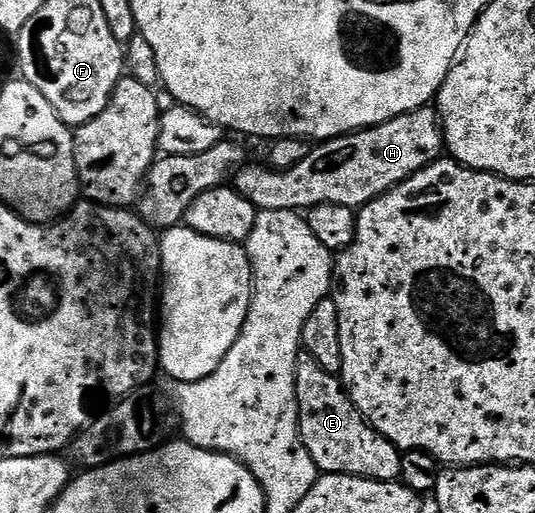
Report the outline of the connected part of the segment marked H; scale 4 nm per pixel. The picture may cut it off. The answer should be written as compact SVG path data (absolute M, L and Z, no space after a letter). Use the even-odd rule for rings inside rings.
M427 107L371 129L357 129L355 133L345 133L343 137L315 144L308 159L296 163L296 167L271 169L266 163L243 164L233 174L232 181L238 192L260 211L309 211L324 203L361 207L439 160L443 153L442 118L438 116L437 108Z

